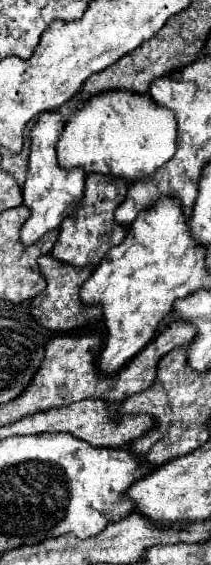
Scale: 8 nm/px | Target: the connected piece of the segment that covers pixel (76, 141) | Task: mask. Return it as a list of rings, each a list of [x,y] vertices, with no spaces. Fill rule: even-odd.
[[[115,89],[89,97],[75,111],[75,115],[67,119],[65,129],[57,141],[57,155],[63,167],[83,167],[87,173],[115,175],[133,183],[153,175],[153,171],[157,171],[165,161],[169,161],[175,155],[175,141],[177,141],[177,121],[173,111],[169,111],[163,105],[157,105],[149,93]]]

